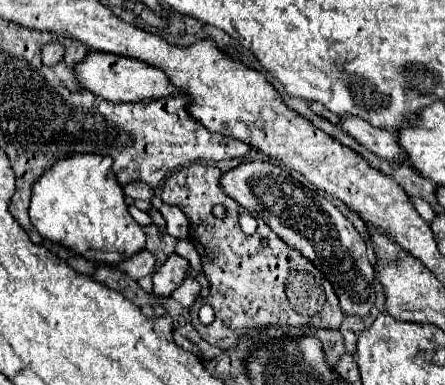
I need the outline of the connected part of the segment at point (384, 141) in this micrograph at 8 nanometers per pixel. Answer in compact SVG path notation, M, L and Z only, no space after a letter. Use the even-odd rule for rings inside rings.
M342 116L338 126L354 140L358 140L364 148L368 148L370 152L374 152L384 160L398 160L398 162L406 160L402 148L398 148L398 140L394 132L376 128L358 116Z

